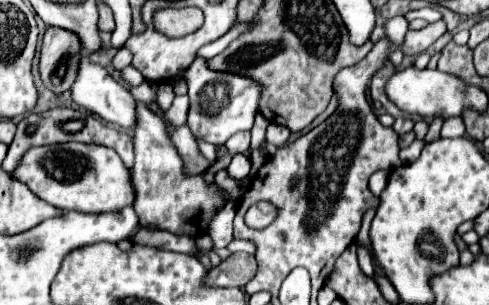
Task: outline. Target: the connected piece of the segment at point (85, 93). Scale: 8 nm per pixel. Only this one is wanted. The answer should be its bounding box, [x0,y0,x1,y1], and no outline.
[72,54,136,128]

